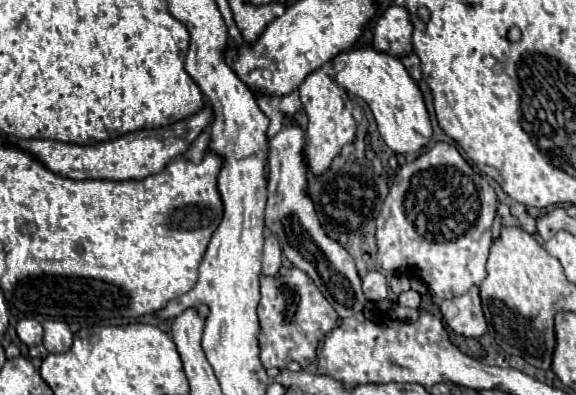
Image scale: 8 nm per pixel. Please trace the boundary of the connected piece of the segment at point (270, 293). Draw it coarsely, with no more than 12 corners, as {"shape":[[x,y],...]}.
{"shape":[[300,269],[262,283],[260,361],[316,361],[338,313]]}

